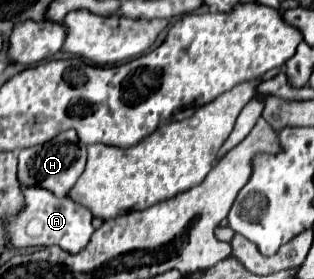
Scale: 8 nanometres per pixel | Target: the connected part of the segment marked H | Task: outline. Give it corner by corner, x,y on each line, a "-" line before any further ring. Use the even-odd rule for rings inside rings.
62,131
44,145
22,149
18,155
18,179
28,187
44,187
56,197
66,197
70,187
78,181
86,165
86,145
82,145
74,131

